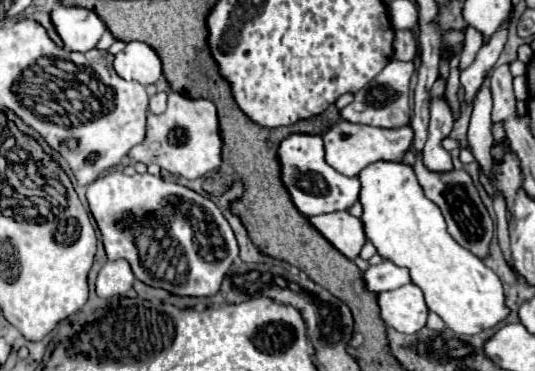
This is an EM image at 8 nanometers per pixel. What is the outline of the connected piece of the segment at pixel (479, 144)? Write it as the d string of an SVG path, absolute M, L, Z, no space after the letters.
M487 75L481 89L475 95L473 113L471 113L469 129L467 129L467 145L487 175L491 173L491 161L493 161L491 157L491 145L493 145L491 109L493 109L493 97L491 97L491 85L489 85L489 75Z

